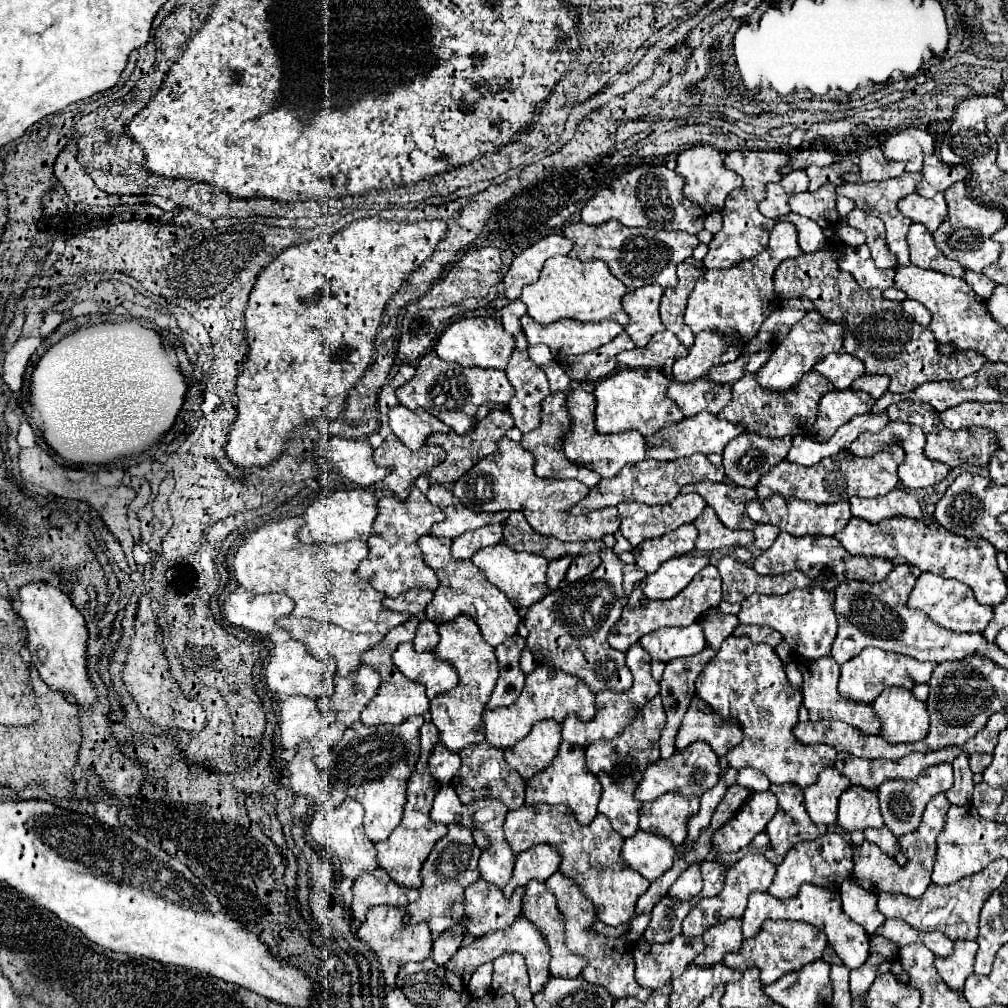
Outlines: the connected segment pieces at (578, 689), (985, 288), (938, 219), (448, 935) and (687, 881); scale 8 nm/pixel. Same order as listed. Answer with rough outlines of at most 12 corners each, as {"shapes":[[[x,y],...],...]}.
{"shapes":[[[536,666],[516,704],[486,708],[486,742],[510,748],[538,720],[592,720],[584,680]],[[966,272],[966,284],[984,300],[992,296],[994,282],[984,274]],[[916,192],[898,202],[912,222],[934,232],[948,214],[944,194]],[[452,926],[432,944],[434,964],[444,966],[456,954],[464,928]],[[698,864],[672,884],[668,894],[688,900],[702,890]]]}

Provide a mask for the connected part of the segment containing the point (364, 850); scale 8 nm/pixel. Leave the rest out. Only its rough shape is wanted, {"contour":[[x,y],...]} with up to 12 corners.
{"contour":[[352,798],[314,814],[314,840],[338,858],[342,878],[378,867]]}

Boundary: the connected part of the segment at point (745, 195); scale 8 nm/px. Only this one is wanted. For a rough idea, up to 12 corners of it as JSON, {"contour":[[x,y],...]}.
{"contour":[[728,152],[744,184],[728,194],[706,268],[732,268],[764,252],[776,224],[760,214],[768,182],[790,156]]}

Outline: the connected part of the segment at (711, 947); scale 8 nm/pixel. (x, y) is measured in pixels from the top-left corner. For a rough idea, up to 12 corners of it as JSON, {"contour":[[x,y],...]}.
{"contour":[[732,918],[704,932],[698,966],[722,962],[738,952],[742,922]]}

